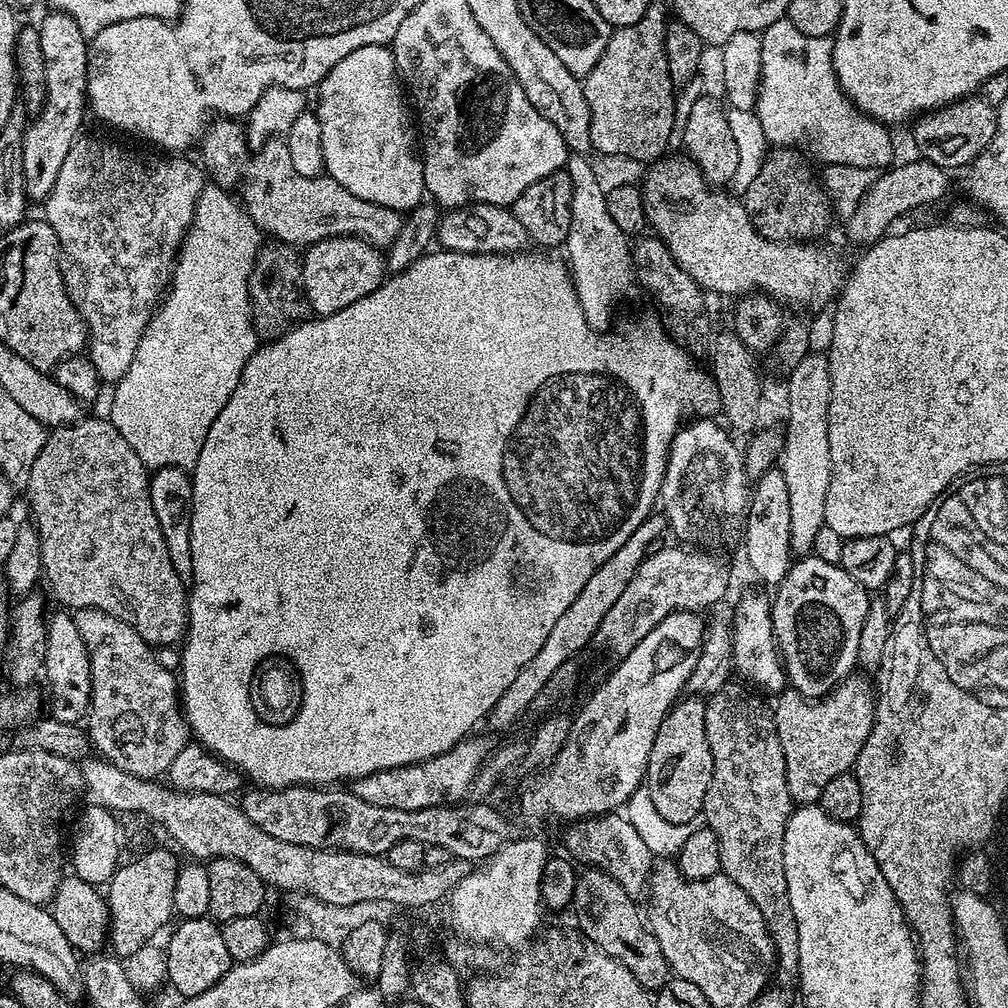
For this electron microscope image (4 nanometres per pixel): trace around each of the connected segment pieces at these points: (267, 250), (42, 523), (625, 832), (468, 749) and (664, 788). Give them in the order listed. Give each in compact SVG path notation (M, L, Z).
M277 239L261 243L250 270L248 301L252 307L252 325L256 327L257 337L264 342L277 340L280 333L309 319L308 296L304 293L304 261L293 245Z
M81 418L74 424L53 427L44 437L44 445L42 446L42 450L38 450L38 458L34 458L34 466L30 470L30 478L26 485L26 491L28 491L28 508L32 511L32 517L30 517L30 520L35 527L38 538L40 539L40 545L42 546L42 560L40 562L42 580L45 585L48 583L49 589L47 588L47 591L50 593L50 596L50 591L52 591L53 598L60 603L57 605L63 606L68 610L75 610L78 608L97 608L98 610L106 610L106 614L114 614L114 618L122 618L122 622L126 622L134 630L138 630L138 634L147 644L153 646L159 646L159 644L179 645L181 641L183 641L188 630L188 592L186 591L186 586L182 582L182 579L178 578L178 574L175 573L173 563L170 562L170 556L167 553L166 540L162 534L162 526L158 524L158 517L154 514L154 509L151 506L150 490L148 489L149 477L149 469L145 468L142 458L138 458L138 454L134 454L134 450L130 446L130 442L126 442L126 438L122 438L122 434L118 434L118 430L113 426L111 419L104 418L104 420L87 420L87 418Z
M623 813L589 816L585 820L573 821L565 828L564 842L571 855L580 854L584 861L581 863L610 874L633 899L639 899L643 892L645 895L654 870L654 855Z
M476 735L465 736L453 748L446 750L446 754L438 754L417 764L394 766L366 774L360 780L351 781L350 791L362 798L362 802L370 802L370 806L386 806L390 810L422 810L455 805L467 797L464 795L469 794L480 768L494 751L491 735Z
M695 694L677 699L669 708L662 726L658 726L654 746L650 746L646 785L654 798L655 809L668 822L690 822L694 815L704 811L706 790L714 774L714 758L710 754L710 742L706 738L704 705L705 701Z

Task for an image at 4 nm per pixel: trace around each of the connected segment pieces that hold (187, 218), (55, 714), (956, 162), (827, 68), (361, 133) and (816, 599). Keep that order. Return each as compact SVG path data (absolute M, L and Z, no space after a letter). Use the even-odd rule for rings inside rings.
M81 134L70 146L70 154L66 154L66 159L62 161L62 170L58 170L58 178L50 190L48 199L43 201L43 219L48 221L48 225L58 234L60 251L66 261L64 268L64 286L68 290L68 297L74 302L74 306L80 312L80 317L84 320L84 325L88 328L88 342L86 345L86 355L88 361L98 370L101 381L115 382L120 380L126 370L130 370L130 362L134 362L134 350L138 350L138 342L142 342L142 334L150 322L156 309L170 283L170 273L172 265L176 263L176 254L180 251L180 244L184 241L184 235L188 233L188 228L194 218L194 210L198 206L198 198L202 194L206 183L205 173L199 163L191 164L184 160L180 154L157 154L152 152L135 152L132 148L123 148L120 144L115 144L112 140L99 140L96 136Z
M56 610L56 612L47 617L48 622L48 637L46 638L46 658L44 659L44 670L42 673L43 679L48 679L48 700L46 696L46 708L49 708L51 719L58 722L66 722L67 724L80 724L88 715L88 707L92 704L92 675L90 674L90 658L88 657L88 651L86 650L86 642L82 642L82 634L78 634L76 629L75 619L67 611Z
M980 94L964 97L953 104L947 104L944 108L935 108L933 112L923 113L911 125L912 140L923 159L930 163L936 163L945 170L952 168L963 169L971 164L990 142L996 133L996 109L990 102L984 100Z
M785 16L771 23L760 34L762 42L762 76L759 98L754 113L769 145L773 147L808 148L823 165L846 165L856 168L884 170L894 163L894 144L887 125L873 119L852 103L837 82L833 70L833 44L831 37L812 38L800 30Z
M383 44L362 46L346 54L346 58L342 58L342 62L338 62L330 74L326 74L316 94L314 111L322 126L322 158L327 176L346 186L346 190L350 190L350 194L357 198L366 198L366 202L392 208L401 214L407 213L425 199L424 161L418 147L418 128L409 101L408 104L404 101L406 92L398 79L396 59L392 56L391 47Z
M815 554L797 559L771 597L773 634L779 645L787 683L803 696L819 698L833 692L857 667L858 638L868 613L869 589L858 586L839 564L822 562Z

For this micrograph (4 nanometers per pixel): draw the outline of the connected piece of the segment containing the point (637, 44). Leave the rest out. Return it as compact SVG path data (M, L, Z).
M656 2L649 3L646 14L642 14L638 22L613 31L602 58L598 58L597 64L583 77L586 102L590 106L590 138L597 153L600 151L604 156L625 156L628 160L654 162L669 151L668 139L672 136L672 127L675 124L677 127L678 116L676 120L676 100L672 97L674 85L670 70L666 70L665 27L663 10Z

